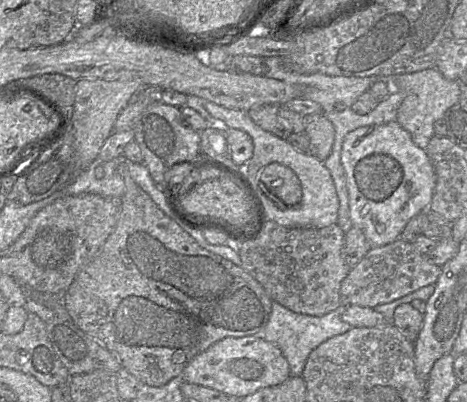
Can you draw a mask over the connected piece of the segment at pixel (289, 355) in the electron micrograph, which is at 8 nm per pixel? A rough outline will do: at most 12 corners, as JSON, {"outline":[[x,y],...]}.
{"outline":[[273,302],[263,339],[300,377],[308,356],[353,328],[342,307],[322,316]]}

